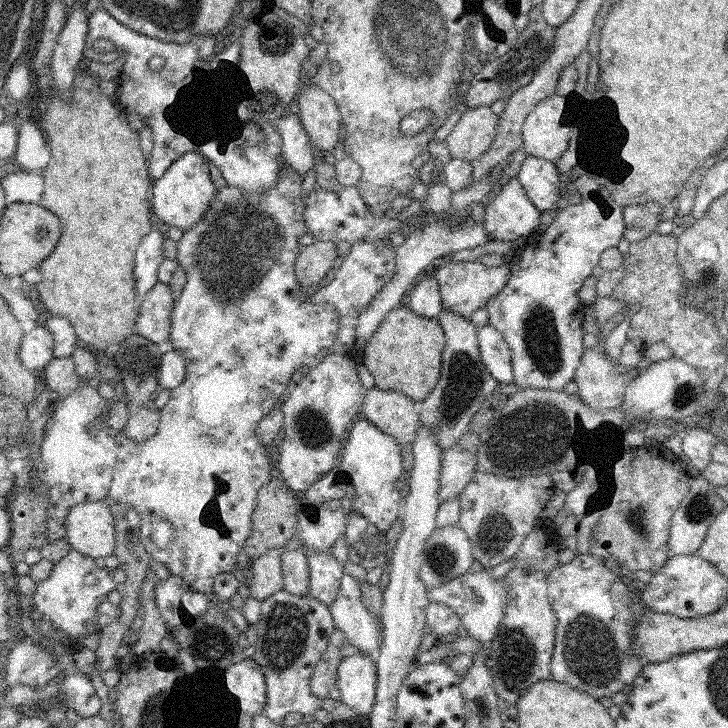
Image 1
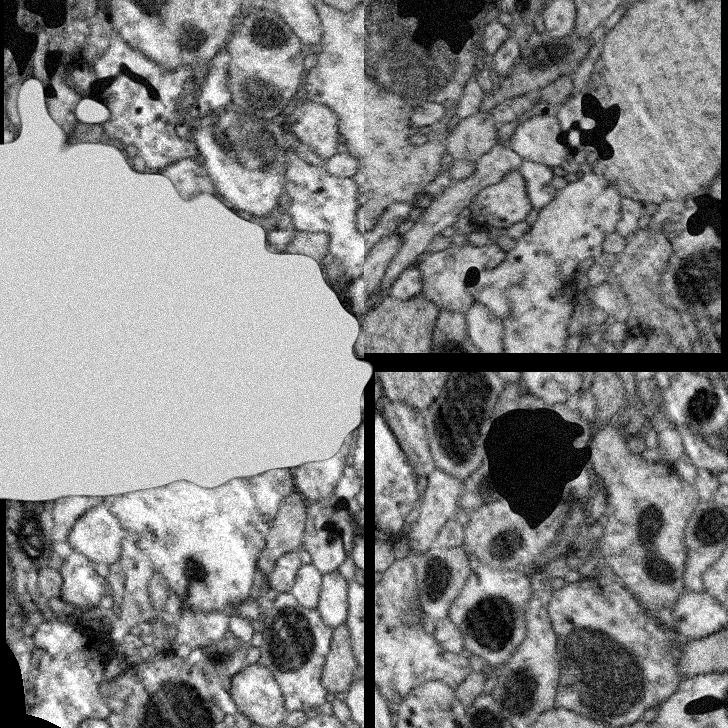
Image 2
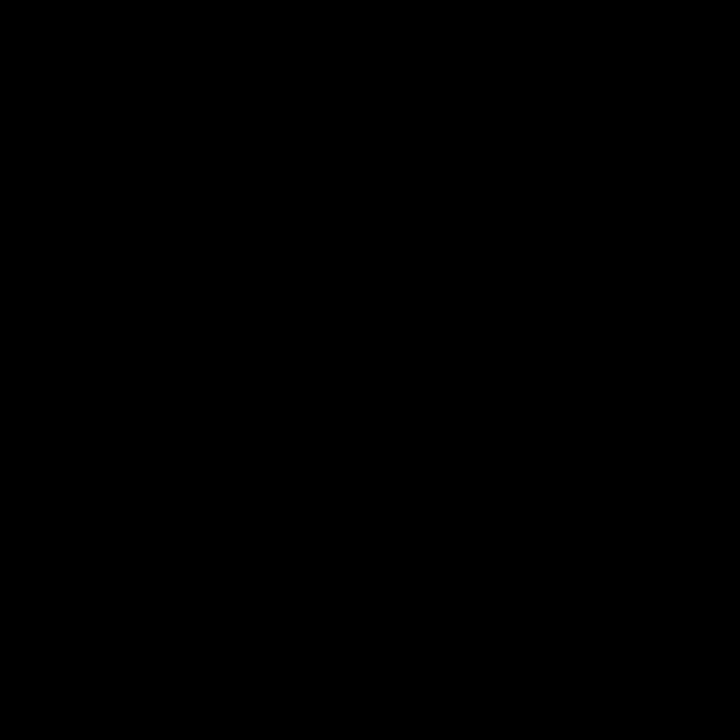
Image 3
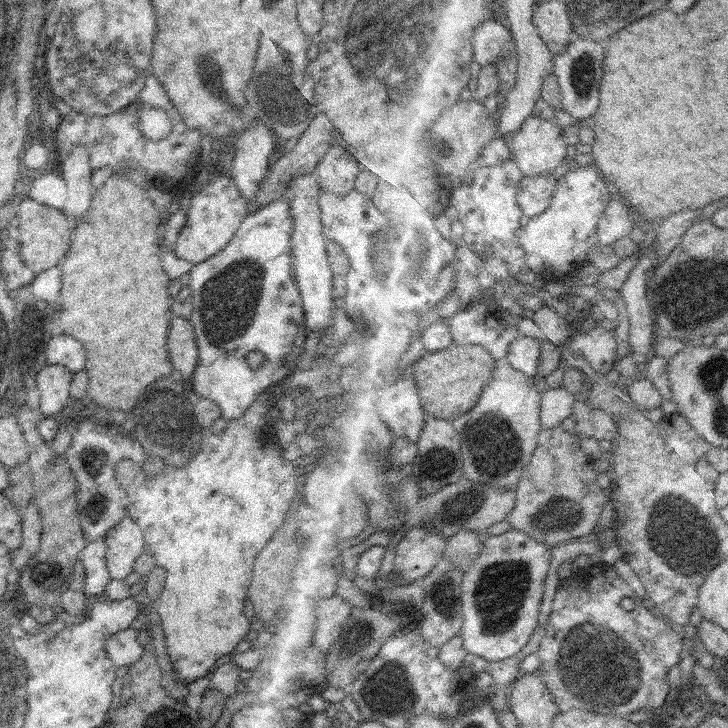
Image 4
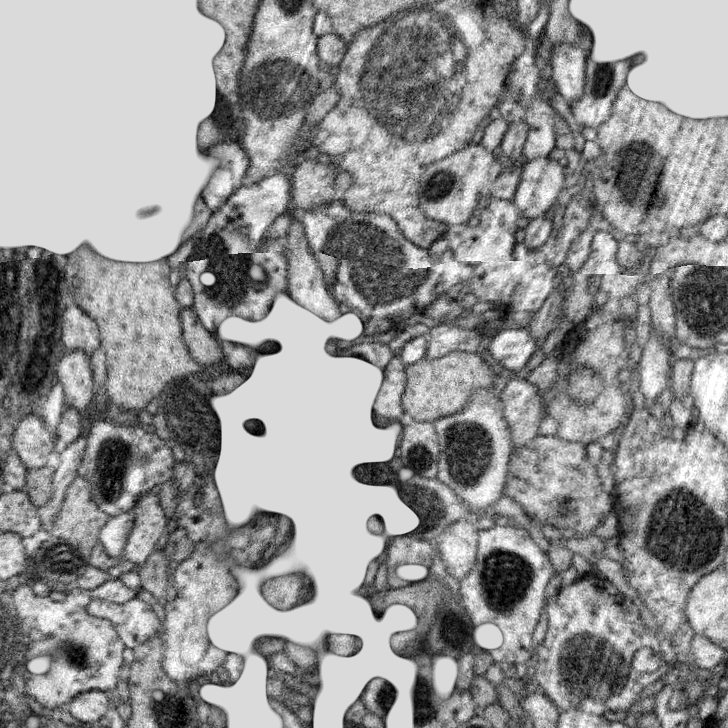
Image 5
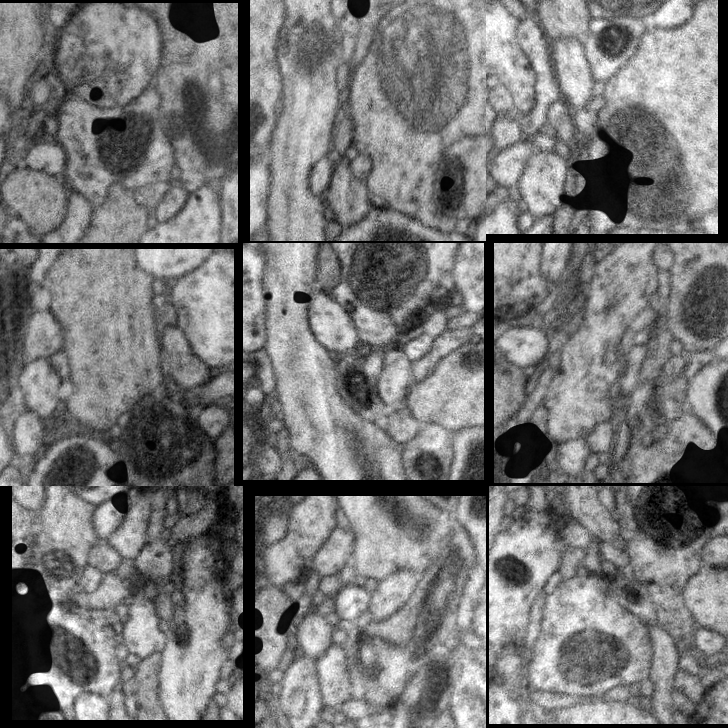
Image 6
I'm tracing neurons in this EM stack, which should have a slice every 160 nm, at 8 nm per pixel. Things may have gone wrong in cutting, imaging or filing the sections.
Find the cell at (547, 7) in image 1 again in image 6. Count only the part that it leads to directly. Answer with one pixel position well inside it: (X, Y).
(575, 78)

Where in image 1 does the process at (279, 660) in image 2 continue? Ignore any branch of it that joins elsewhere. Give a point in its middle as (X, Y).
(293, 633)

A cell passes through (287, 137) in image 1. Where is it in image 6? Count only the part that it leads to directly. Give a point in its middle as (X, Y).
(393, 276)

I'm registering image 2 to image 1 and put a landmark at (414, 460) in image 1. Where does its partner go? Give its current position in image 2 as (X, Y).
(424, 470)

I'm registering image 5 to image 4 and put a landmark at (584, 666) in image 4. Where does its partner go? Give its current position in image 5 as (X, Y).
(579, 667)

